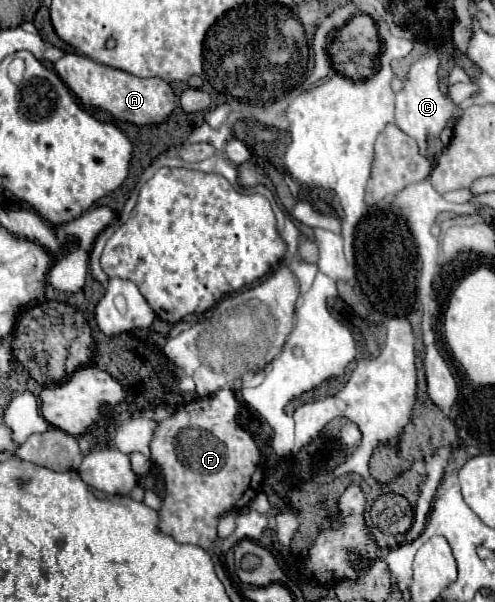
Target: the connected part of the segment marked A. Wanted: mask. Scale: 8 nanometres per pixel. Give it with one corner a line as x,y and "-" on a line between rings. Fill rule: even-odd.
64,54
54,64
54,70
84,108
100,108
104,112
110,112
116,120
124,124
134,124
134,126
160,124
176,108
176,96
174,90
168,86
168,82
156,78
128,76
126,72
98,64
88,56

